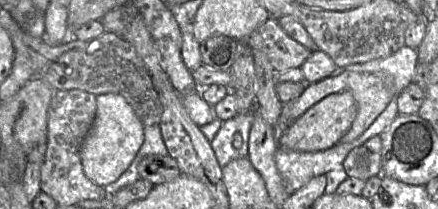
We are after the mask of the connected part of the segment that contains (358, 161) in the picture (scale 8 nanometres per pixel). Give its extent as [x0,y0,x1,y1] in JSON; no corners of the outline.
[342,136,382,181]

